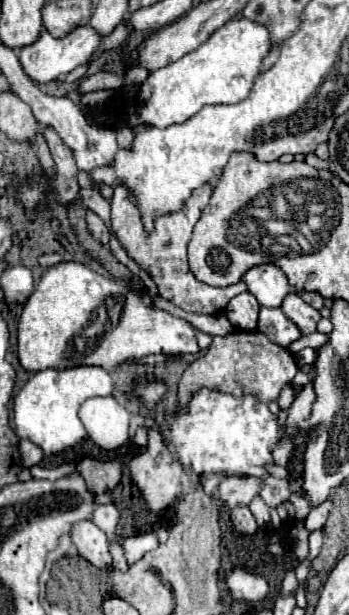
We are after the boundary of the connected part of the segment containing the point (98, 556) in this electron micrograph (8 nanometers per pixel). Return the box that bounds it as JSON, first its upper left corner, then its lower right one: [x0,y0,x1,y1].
[69,521,111,573]

